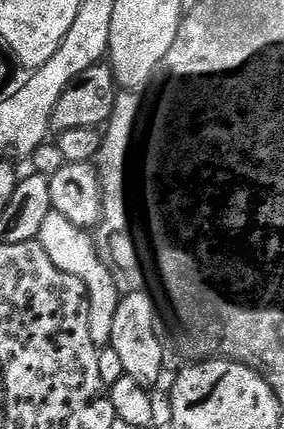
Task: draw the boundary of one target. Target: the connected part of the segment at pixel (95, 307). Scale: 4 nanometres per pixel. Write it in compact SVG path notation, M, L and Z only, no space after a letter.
M52 218L42 224L37 239L41 246L45 246L45 254L49 254L57 270L73 274L73 278L81 278L81 282L85 282L89 294L89 334L93 337L96 348L108 347L113 334L113 317L117 315L117 306L121 299L121 285L116 273L101 255L96 237L86 228L73 226L73 222Z

